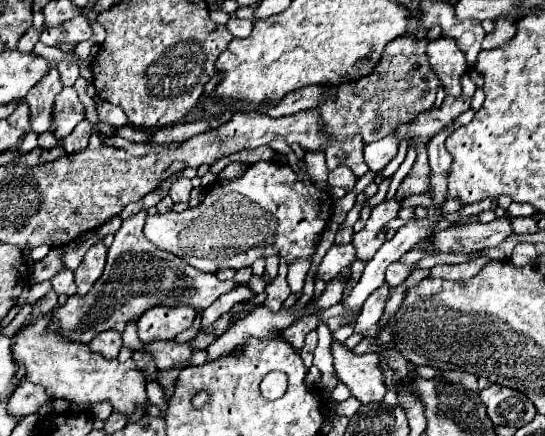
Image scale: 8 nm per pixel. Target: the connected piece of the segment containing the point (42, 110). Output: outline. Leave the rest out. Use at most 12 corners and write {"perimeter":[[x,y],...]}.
{"perimeter":[[50,72],[28,92],[32,130],[52,132],[52,102],[62,80]]}

